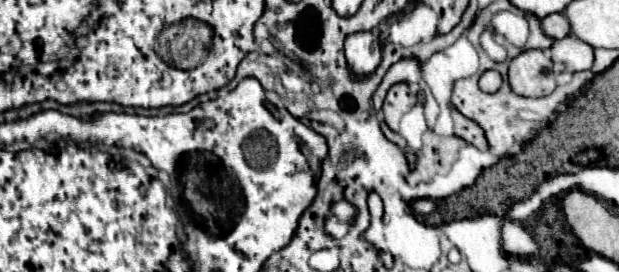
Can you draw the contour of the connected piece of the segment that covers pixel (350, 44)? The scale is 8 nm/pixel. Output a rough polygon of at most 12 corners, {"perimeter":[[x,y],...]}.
{"perimeter":[[354,32],[344,42],[346,60],[358,76],[382,58],[376,32]]}

